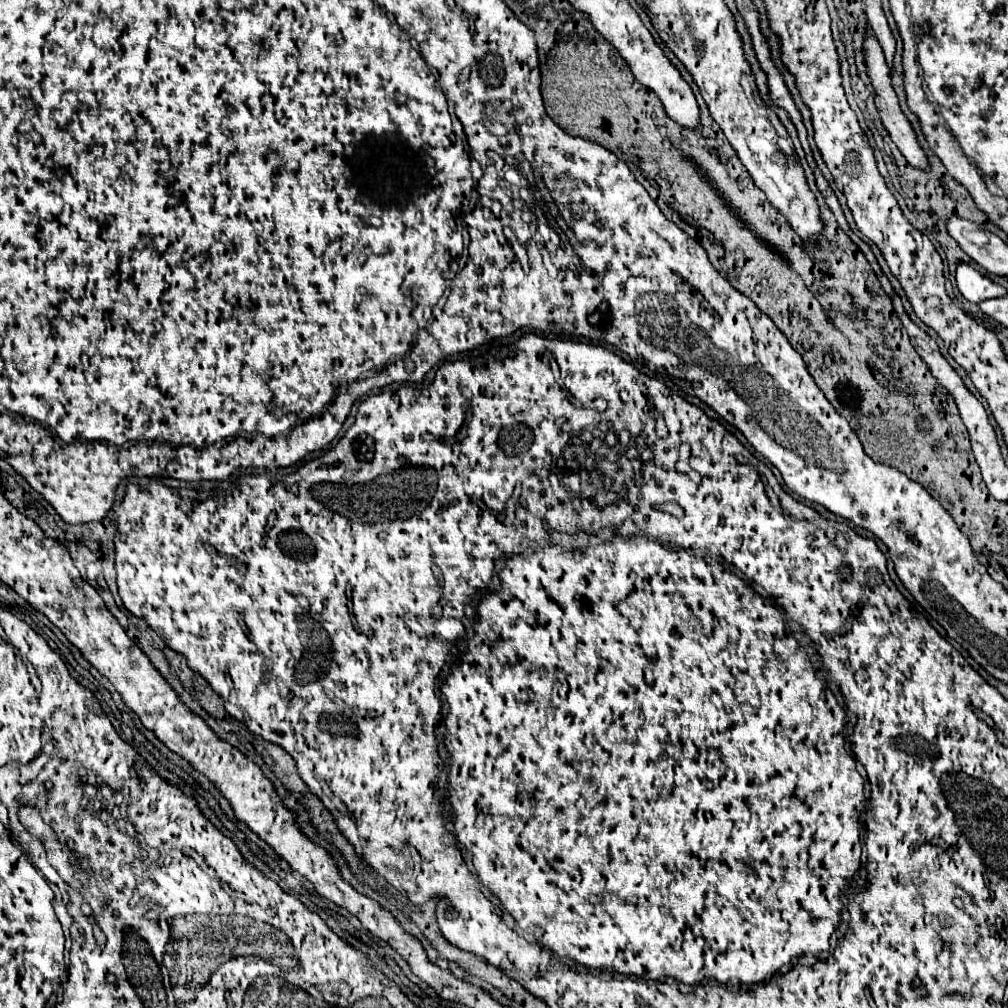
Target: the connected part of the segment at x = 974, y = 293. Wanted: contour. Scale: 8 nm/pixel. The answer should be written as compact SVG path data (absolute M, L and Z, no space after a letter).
M959 264L957 270L967 270L967 272L957 272L957 288L959 292L969 300L969 302L981 302L989 298L1001 298L1007 294L1007 290L993 280L989 280L985 274L981 274L977 268L969 264Z

